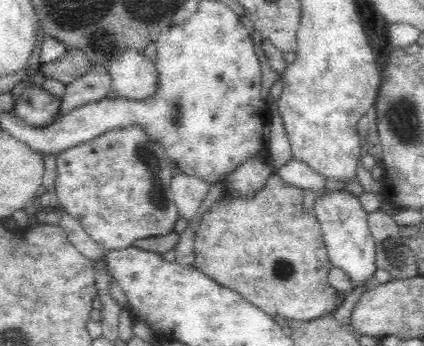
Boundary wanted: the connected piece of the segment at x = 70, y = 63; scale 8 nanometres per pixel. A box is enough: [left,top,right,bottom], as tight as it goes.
[37,48,94,85]

